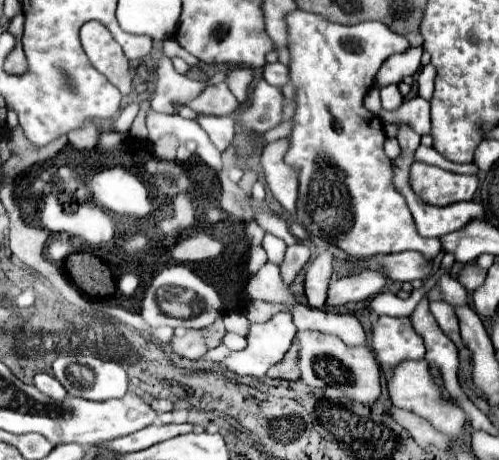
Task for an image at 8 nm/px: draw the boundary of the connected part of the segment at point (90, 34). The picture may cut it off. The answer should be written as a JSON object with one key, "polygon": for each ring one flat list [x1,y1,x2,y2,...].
{"polygon":[[84,23,80,29,80,41,94,69,98,69,122,95,130,95,132,91,136,91,128,59,102,23]]}

